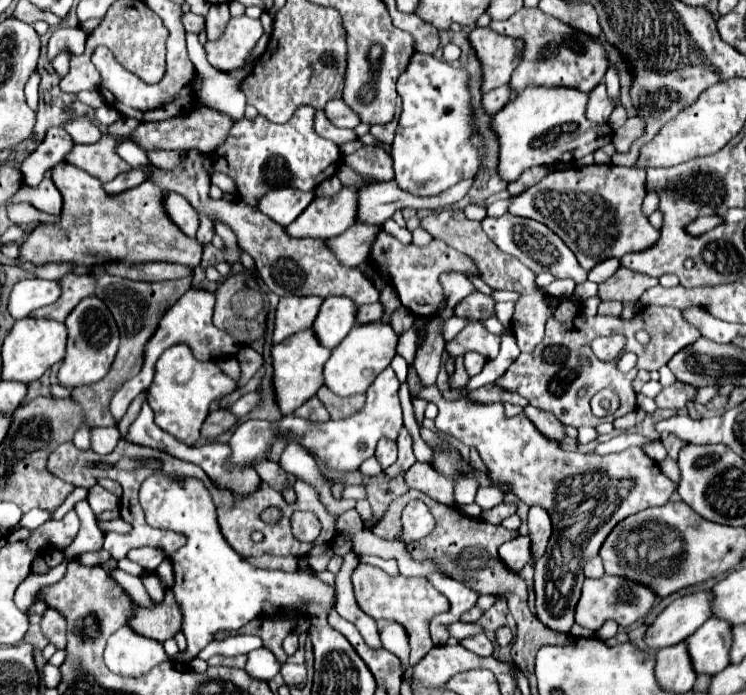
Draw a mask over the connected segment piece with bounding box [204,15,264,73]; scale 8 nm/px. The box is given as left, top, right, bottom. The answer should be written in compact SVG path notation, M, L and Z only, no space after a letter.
M238 17L230 19L228 27L224 29L224 39L218 41L208 41L204 45L208 63L224 73L230 73L238 67L242 67L252 53L254 45L262 37L264 29L258 19L250 17Z

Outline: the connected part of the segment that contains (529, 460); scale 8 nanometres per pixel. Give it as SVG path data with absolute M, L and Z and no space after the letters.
M410 369L410 391L416 393L422 399L428 399L438 405L438 417L436 417L436 429L440 433L448 433L462 441L468 447L476 447L480 453L486 473L490 475L490 481L494 485L506 485L520 501L526 505L540 505L550 513L554 533L550 537L550 543L546 547L546 553L534 563L536 575L534 575L534 589L536 589L536 617L550 629L560 631L560 633L570 633L570 627L574 625L574 609L580 599L580 589L584 583L584 573L582 565L586 559L598 555L604 539L610 535L612 527L616 527L622 519L648 509L656 505L666 505L670 495L676 491L676 483L670 481L666 475L662 475L660 467L656 461L646 457L646 453L640 447L630 447L622 453L612 453L612 455L582 455L582 453L570 453L562 451L560 445L554 439L544 437L534 423L526 415L518 415L508 419L504 415L504 405L502 403L476 403L468 397L448 401L442 397L442 393L436 389L436 385L422 387L420 379L414 371Z

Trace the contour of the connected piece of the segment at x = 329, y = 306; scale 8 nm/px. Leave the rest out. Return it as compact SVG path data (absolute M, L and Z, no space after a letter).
M328 297L322 303L322 309L314 321L314 331L320 337L320 343L328 349L334 349L348 331L356 325L356 303L350 297Z

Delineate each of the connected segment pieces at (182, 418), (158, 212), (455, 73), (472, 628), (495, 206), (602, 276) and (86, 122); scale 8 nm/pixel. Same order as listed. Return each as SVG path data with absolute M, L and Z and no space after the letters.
M180 343L160 355L154 365L154 381L146 393L156 425L186 445L196 445L196 435L210 413L210 403L232 393L232 379L224 375L224 371L214 361L202 363L194 359L190 347Z
M58 163L52 167L52 181L64 197L62 221L58 225L38 225L22 243L22 259L36 265L52 261L78 261L80 265L88 265L82 257L94 257L94 263L98 265L112 261L170 261L190 267L200 265L202 245L198 245L196 239L186 237L164 211L166 189L144 181L134 189L108 195L100 179L68 163Z
M414 53L398 79L398 93L404 101L404 111L390 151L396 185L412 195L430 197L440 195L462 179L472 179L482 167L486 149L482 135L474 127L468 71L452 67L434 55Z
M454 623L450 625L450 635L452 637L458 637L458 639L466 639L466 637L474 637L478 633L484 633L484 627L482 625L474 625L474 623Z
M510 197L510 199L504 199L504 201L490 203L490 205L486 207L486 217L498 217L498 215L502 215L502 213L508 209L510 203L512 203L512 197Z
M606 259L602 263L598 263L590 273L588 273L588 281L594 281L594 283L604 283L608 277L612 277L618 269L618 259Z
M72 117L64 123L64 131L72 137L74 143L94 143L100 139L100 129L86 117Z

